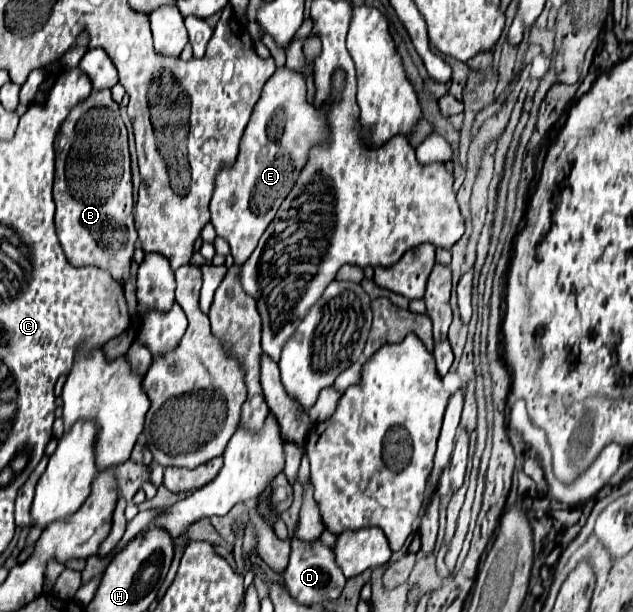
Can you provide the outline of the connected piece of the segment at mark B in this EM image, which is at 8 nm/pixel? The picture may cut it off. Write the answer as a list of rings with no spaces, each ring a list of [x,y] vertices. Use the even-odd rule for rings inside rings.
[[[94,90],[64,120],[56,136],[56,234],[72,266],[98,266],[126,284],[136,248],[128,134],[110,90]]]

